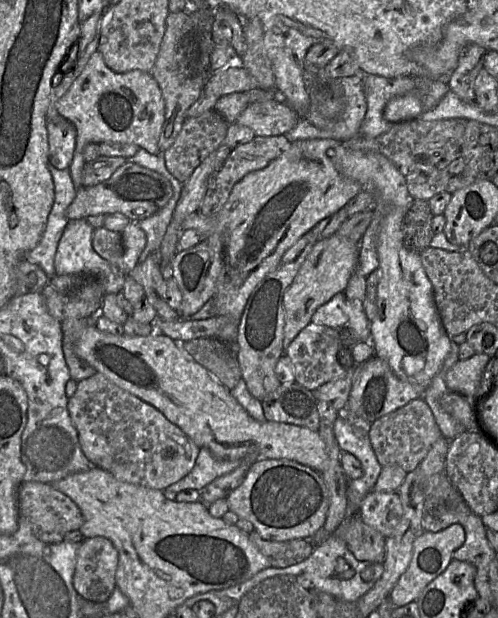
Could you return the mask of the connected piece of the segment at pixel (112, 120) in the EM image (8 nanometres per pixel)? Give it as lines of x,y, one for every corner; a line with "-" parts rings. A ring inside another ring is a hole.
97,50
78,78
58,100
56,107
59,114
76,128
75,151
68,168
76,187
83,186
82,172
86,163
83,151
89,143
130,143
151,154
162,154
158,142
165,121
165,101
151,73
140,70
117,73
106,65

